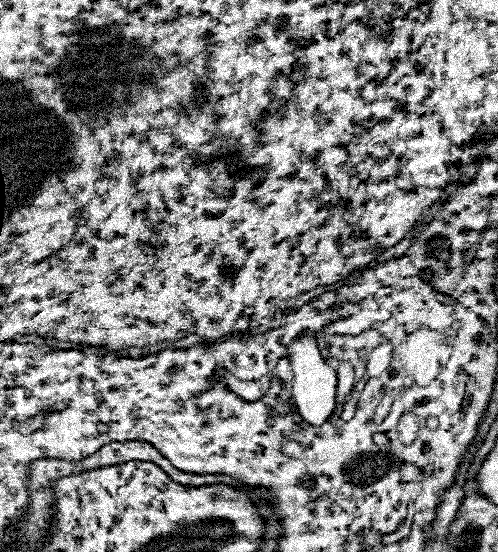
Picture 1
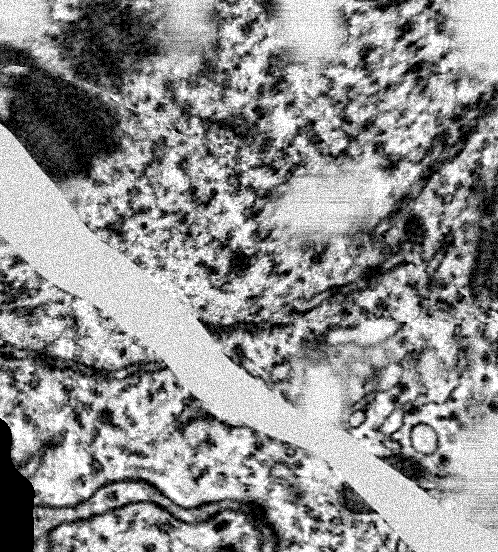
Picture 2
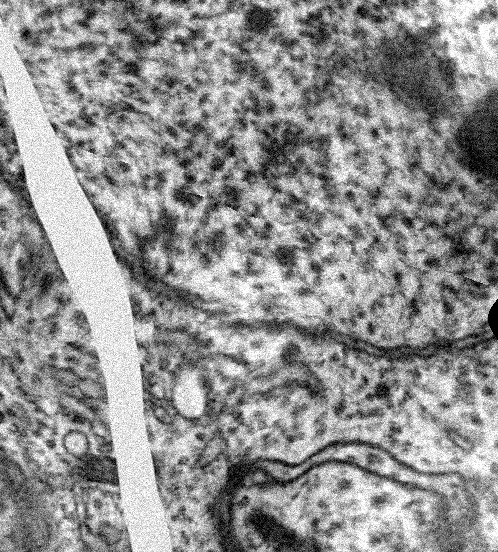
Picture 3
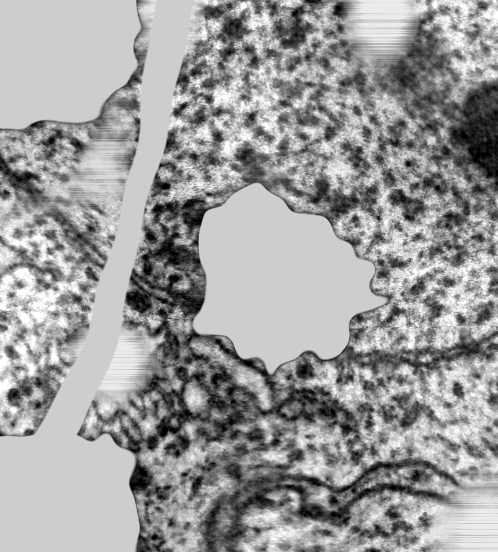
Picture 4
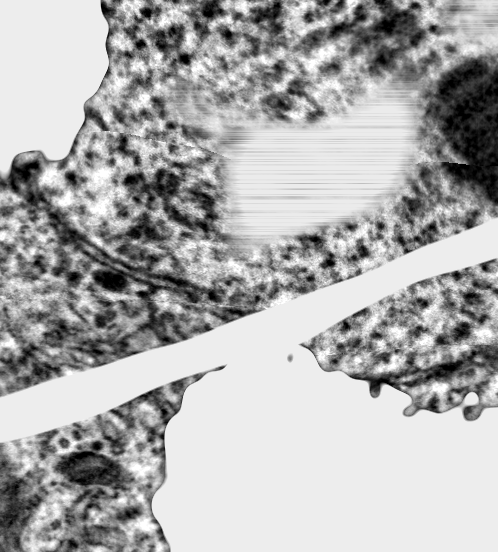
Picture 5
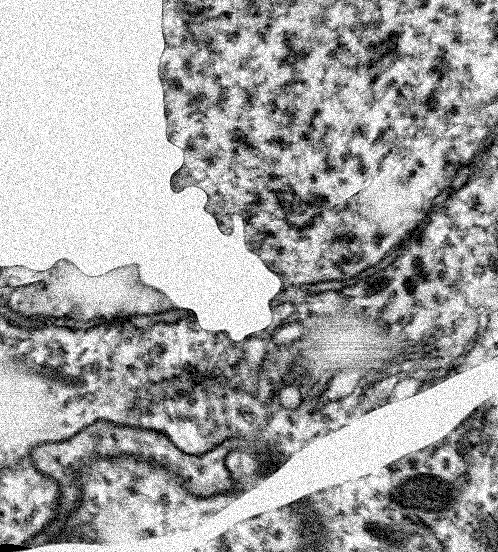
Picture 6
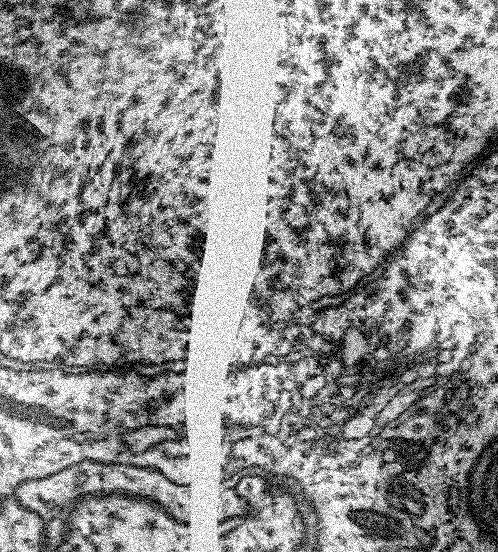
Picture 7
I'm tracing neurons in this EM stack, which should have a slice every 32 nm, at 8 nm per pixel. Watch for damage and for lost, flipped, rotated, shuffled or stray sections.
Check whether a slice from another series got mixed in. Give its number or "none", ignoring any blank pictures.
none

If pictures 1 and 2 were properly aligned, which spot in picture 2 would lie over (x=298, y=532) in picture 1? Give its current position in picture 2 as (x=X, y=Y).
(x=285, y=547)

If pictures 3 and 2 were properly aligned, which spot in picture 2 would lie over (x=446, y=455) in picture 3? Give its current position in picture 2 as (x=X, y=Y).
(x=44, y=487)

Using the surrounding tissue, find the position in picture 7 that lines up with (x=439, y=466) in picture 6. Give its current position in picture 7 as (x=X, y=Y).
(x=410, y=431)

